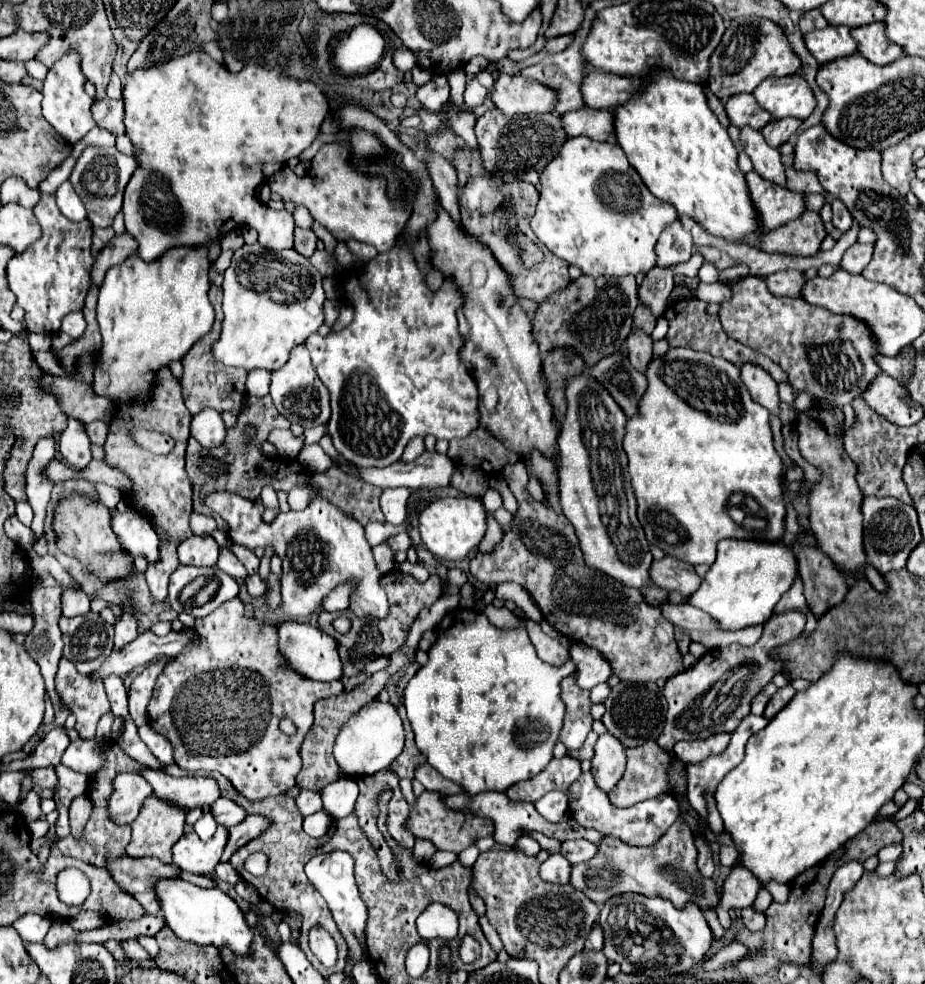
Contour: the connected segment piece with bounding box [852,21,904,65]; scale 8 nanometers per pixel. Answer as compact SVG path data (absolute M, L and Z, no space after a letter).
M874 21L872 25L856 27L856 29L852 29L852 35L858 41L858 51L876 65L888 65L904 55L904 49L900 49L900 45L892 45L892 41L888 41L888 37L884 37L882 21Z

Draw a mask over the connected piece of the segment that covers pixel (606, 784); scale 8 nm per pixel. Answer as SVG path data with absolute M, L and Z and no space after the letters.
M610 733L600 735L592 757L592 775L598 787L608 793L622 777L624 765L626 765L626 751L622 743Z

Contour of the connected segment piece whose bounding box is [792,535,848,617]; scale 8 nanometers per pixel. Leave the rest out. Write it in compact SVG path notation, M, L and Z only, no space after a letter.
M800 535L794 541L792 551L796 553L798 559L808 607L816 617L820 617L828 607L844 599L848 583L832 563L832 559L828 559L818 547L802 545Z

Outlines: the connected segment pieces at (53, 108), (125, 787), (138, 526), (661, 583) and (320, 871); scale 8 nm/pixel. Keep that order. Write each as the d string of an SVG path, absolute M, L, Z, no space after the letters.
M70 51L62 59L54 63L54 67L48 71L44 79L44 89L42 89L42 115L46 121L72 145L76 145L96 123L92 121L92 99L84 91L86 77L80 71L80 57L78 53Z
M118 773L114 779L114 791L108 801L110 819L116 825L130 825L144 803L152 795L152 787L138 773Z
M132 511L118 513L114 517L112 529L118 535L118 541L122 541L120 547L124 551L130 551L134 559L144 553L150 564L158 561L159 539L154 529L150 529L146 519L142 519Z
M664 557L652 563L652 581L664 591L678 591L690 597L700 587L702 577L698 577L692 565L678 561L676 557Z
M330 851L328 855L320 853L306 863L306 875L308 875L310 883L320 891L320 895L326 899L326 903L332 911L332 917L334 917L340 933L344 935L346 943L348 943L350 963L356 965L356 963L366 961L368 959L368 947L364 945L364 929L366 929L366 921L368 921L368 911L366 911L364 901L358 895L358 887L356 887L356 881L354 881L354 861L352 861L352 857L346 851Z

